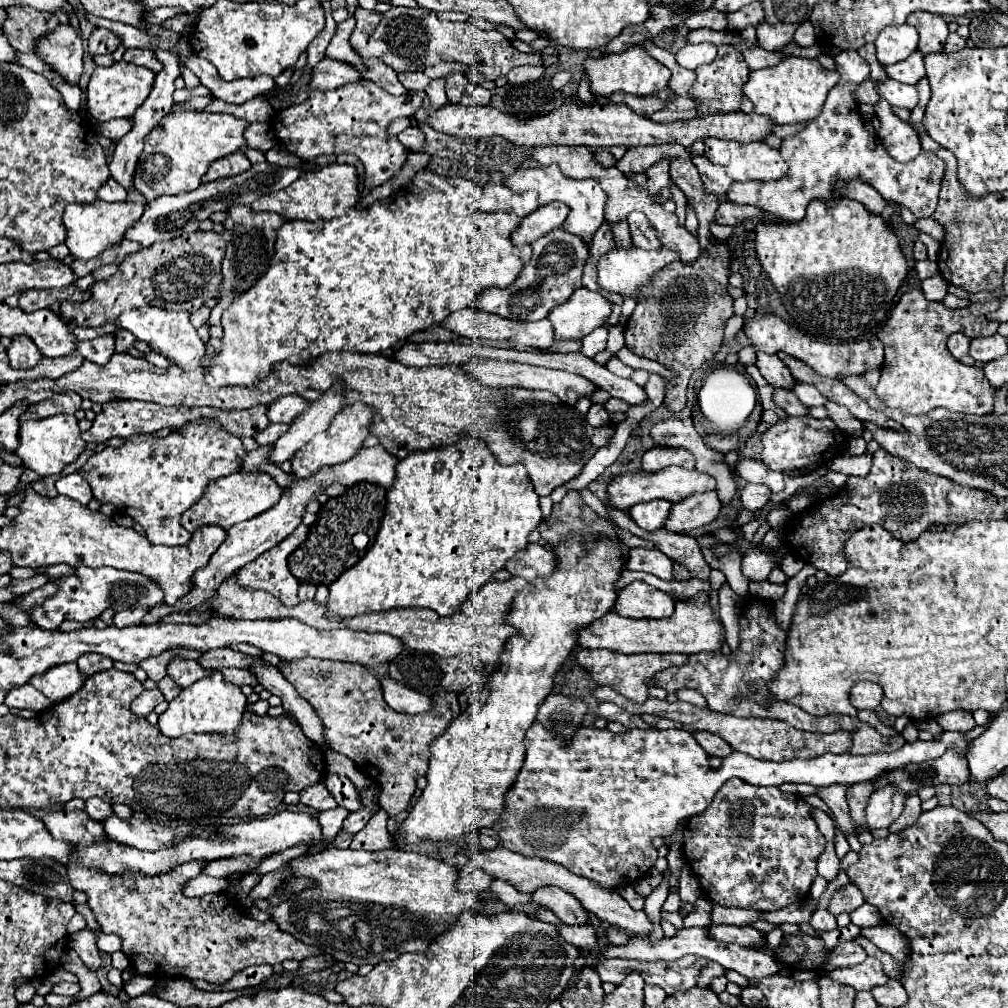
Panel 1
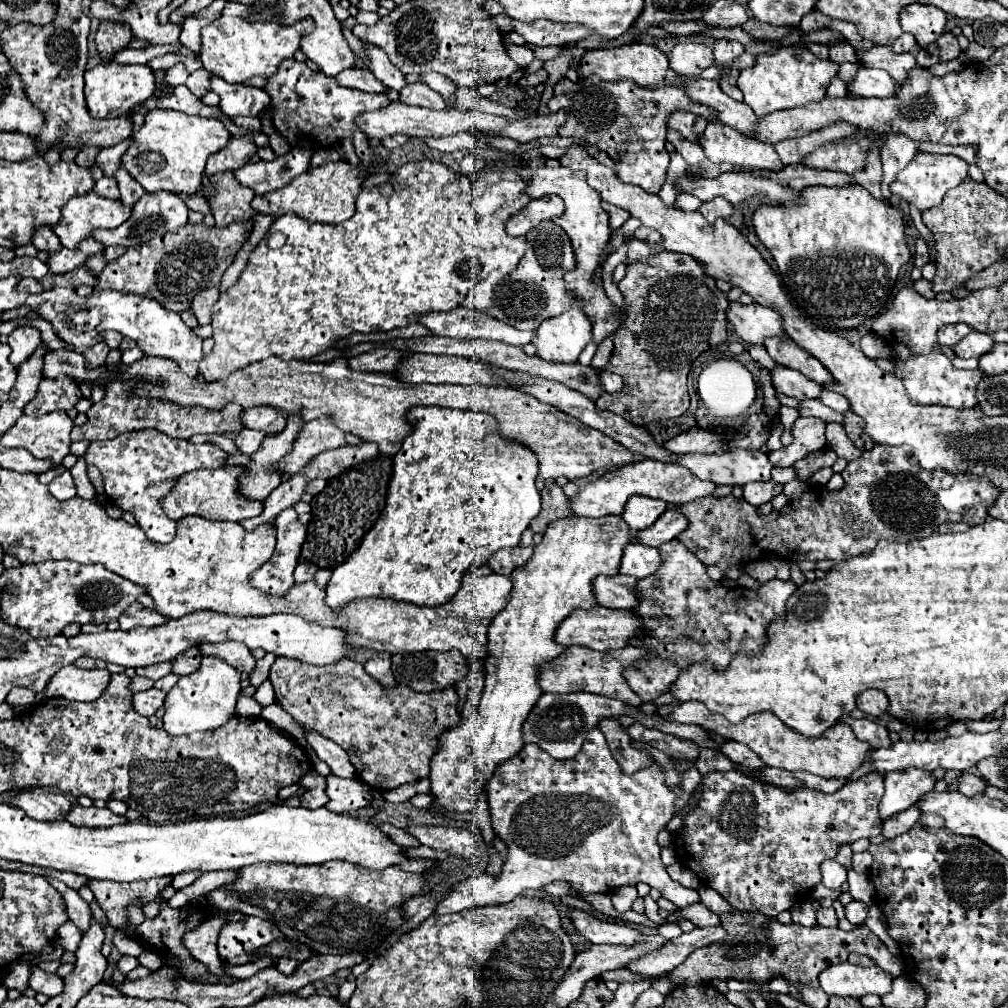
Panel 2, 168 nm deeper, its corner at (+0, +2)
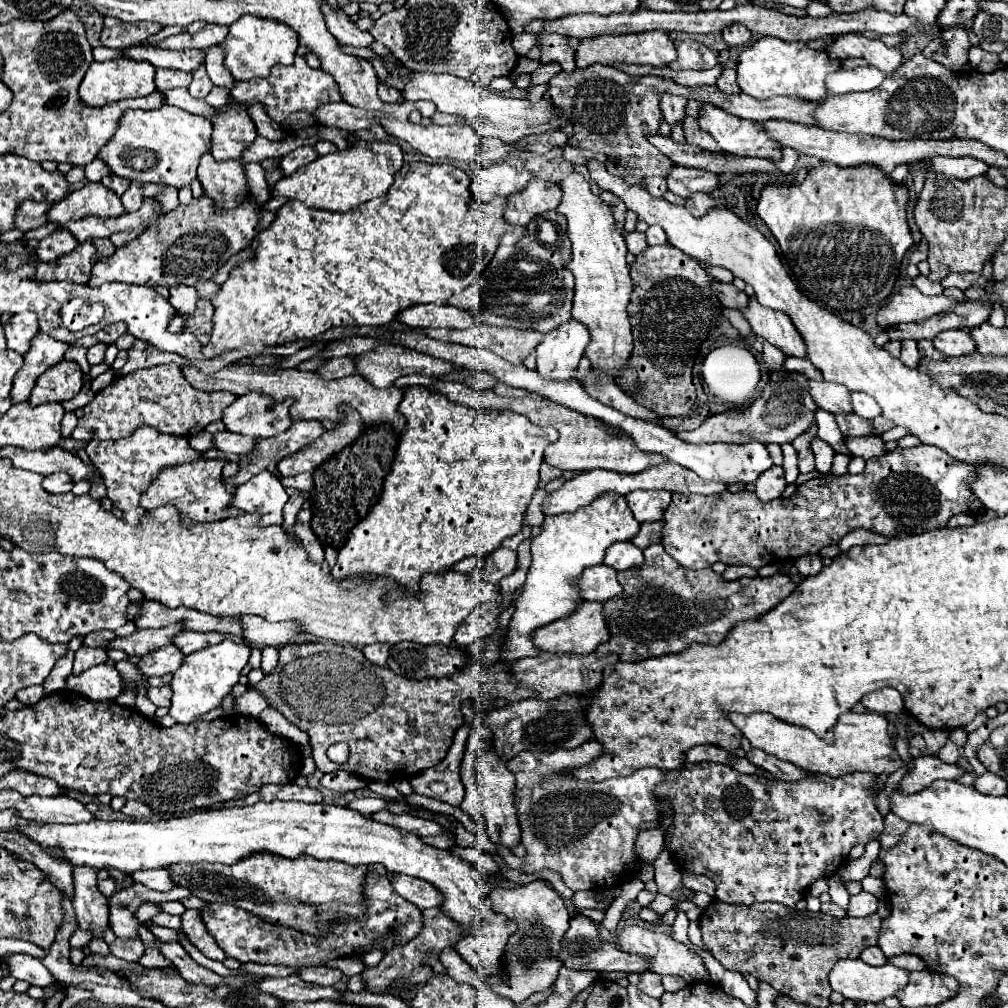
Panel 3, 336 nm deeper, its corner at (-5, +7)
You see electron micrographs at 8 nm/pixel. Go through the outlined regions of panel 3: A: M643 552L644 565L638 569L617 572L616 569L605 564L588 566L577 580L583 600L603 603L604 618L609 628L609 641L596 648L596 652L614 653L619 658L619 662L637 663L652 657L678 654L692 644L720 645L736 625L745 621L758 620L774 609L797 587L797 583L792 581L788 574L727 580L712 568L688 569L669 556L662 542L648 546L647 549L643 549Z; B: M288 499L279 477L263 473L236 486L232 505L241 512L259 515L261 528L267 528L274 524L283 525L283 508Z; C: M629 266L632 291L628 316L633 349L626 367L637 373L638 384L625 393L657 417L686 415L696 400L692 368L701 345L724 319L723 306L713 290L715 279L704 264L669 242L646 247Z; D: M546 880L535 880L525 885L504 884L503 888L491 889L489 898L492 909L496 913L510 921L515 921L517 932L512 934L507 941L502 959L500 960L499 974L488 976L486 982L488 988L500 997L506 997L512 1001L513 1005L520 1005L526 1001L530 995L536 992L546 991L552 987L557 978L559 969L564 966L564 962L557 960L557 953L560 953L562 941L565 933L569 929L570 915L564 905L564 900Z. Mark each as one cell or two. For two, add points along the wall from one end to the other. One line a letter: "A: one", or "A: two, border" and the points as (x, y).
A: two, border (617, 572), (616, 578), (622, 587), (622, 592), (606, 600), (603, 604)
B: one
C: one
D: one

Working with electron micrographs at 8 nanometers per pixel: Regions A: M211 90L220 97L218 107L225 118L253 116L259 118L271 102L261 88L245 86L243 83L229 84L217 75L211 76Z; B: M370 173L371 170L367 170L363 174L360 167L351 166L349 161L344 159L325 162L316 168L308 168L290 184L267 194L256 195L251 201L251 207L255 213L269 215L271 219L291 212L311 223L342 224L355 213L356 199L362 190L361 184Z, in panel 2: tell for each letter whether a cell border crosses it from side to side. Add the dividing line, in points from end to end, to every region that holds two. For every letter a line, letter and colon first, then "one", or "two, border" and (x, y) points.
A: one
B: one

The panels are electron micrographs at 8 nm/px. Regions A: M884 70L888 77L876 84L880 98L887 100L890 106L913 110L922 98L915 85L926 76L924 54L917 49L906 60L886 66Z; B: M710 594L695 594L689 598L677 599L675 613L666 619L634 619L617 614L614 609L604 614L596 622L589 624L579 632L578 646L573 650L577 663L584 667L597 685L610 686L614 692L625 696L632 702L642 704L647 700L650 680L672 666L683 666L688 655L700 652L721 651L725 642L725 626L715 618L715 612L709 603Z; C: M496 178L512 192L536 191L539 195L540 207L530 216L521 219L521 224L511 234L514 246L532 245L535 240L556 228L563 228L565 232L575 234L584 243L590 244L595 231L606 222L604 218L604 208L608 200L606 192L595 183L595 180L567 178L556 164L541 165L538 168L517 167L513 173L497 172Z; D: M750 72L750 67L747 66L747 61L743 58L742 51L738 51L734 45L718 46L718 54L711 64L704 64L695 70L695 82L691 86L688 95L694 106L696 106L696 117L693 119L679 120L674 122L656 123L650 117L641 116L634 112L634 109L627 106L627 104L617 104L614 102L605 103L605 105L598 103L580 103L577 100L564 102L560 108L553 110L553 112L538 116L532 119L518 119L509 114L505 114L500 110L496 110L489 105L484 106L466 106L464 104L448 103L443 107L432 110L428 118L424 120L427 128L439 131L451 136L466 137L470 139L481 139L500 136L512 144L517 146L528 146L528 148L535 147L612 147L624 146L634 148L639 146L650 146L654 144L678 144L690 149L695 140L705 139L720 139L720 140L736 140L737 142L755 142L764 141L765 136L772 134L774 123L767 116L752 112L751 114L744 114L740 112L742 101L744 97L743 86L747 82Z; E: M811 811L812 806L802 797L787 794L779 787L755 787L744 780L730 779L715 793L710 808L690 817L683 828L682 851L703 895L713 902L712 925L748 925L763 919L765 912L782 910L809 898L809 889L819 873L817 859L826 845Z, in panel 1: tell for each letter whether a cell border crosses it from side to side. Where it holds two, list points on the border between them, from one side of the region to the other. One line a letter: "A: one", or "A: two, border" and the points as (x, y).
A: two, border (888, 77), (901, 82), (914, 85)
B: two, border (578, 646), (612, 649), (623, 653), (681, 652), (687, 655)
C: two, border (540, 206), (551, 201), (562, 201), (569, 208), (568, 214), (562, 222), (562, 227)
D: two, border (739, 112), (716, 112), (696, 117)
E: two, border (713, 903), (734, 907), (752, 907), (764, 912)

